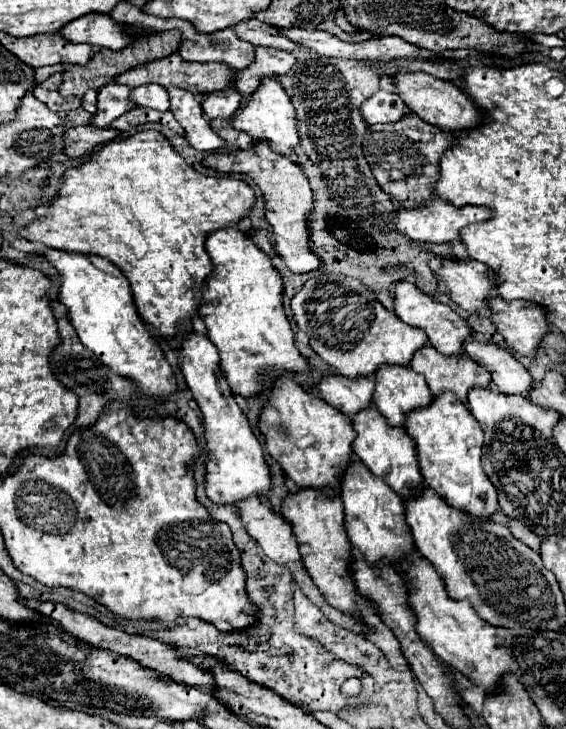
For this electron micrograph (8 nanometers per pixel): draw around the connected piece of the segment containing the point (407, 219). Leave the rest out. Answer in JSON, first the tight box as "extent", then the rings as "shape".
{"extent":[396,198,494,244],"shape":[[[436,198],[432,200],[428,206],[422,206],[418,210],[406,210],[406,208],[400,208],[398,216],[396,216],[396,228],[406,234],[408,238],[416,240],[416,242],[436,242],[436,244],[444,244],[444,242],[452,242],[452,240],[458,240],[460,238],[460,230],[468,224],[474,224],[474,222],[486,222],[494,216],[492,210],[484,208],[484,206],[462,206],[462,208],[456,208],[452,206],[450,202],[442,200],[442,198]]]}

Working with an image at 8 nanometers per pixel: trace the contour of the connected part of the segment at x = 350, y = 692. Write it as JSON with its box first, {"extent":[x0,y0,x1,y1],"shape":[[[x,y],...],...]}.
{"extent":[342,678,362,698],"shape":[[[350,678],[350,680],[346,680],[346,682],[342,684],[342,694],[344,694],[344,696],[356,698],[356,696],[360,696],[360,692],[362,692],[360,678]]]}

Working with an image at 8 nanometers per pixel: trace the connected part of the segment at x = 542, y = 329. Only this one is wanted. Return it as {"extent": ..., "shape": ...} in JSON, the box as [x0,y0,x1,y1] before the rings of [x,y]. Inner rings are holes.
{"extent":[490,296,548,358],"shape":[[[492,296],[490,310],[494,314],[492,322],[504,336],[508,348],[520,356],[536,358],[536,350],[548,330],[546,308],[536,302],[506,302],[504,298]]]}

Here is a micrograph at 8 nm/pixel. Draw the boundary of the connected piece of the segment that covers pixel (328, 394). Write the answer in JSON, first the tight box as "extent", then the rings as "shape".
{"extent":[318,374,374,416],"shape":[[[336,374],[326,376],[318,390],[322,392],[322,398],[340,410],[346,416],[354,416],[360,410],[372,406],[372,394],[374,394],[374,378],[358,378],[350,382],[350,378],[342,378]]]}

